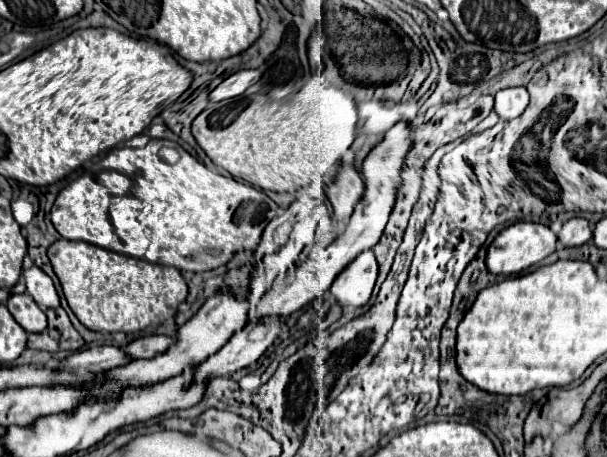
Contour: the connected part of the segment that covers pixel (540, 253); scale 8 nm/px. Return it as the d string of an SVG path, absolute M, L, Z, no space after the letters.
M518 221L510 227L506 227L488 247L486 253L486 267L490 273L494 275L514 275L520 273L536 263L540 263L542 259L546 259L548 255L552 255L556 251L556 235L550 231L550 227L542 225L542 223L532 223L532 221Z

